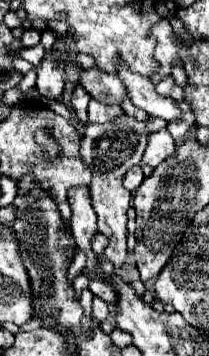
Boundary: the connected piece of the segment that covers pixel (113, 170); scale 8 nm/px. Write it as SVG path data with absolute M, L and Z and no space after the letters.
M125 114L123 120L113 120L111 124L87 124L81 144L81 154L85 164L93 170L93 180L89 184L91 188L91 200L93 208L99 218L99 232L107 236L109 244L103 250L103 256L111 260L115 266L115 272L119 272L127 258L127 210L131 206L133 194L123 188L123 176L127 168L141 162L141 156L147 146L147 134L145 134L145 122L137 122L133 116Z

